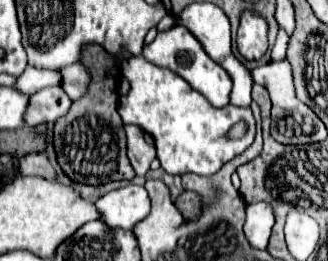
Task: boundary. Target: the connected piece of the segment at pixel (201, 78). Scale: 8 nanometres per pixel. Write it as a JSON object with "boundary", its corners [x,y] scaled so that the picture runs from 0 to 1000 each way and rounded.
{"boundary":[[[534,92],[527,107],[485,123],[473,138],[473,153],[436,184],[436,222],[448,222],[460,245],[473,245],[485,261],[509,261],[509,268],[558,291],[558,307],[570,307],[582,322],[582,337],[595,337],[607,360],[619,360],[655,414],[698,398],[698,352],[704,352],[698,284],[686,284],[686,268],[625,207],[607,153],[564,100]]]}

